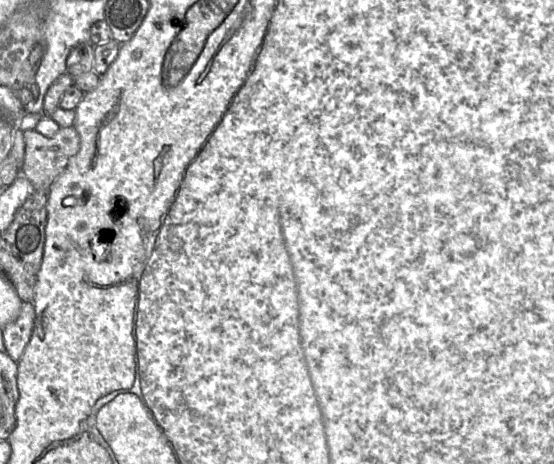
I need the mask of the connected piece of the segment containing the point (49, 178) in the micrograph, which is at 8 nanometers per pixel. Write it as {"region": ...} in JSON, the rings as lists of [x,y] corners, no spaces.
{"region":[[[74,126],[60,127],[52,137],[46,137],[36,129],[28,129],[24,131],[24,139],[25,156],[21,173],[35,190],[48,193],[70,158],[78,152],[79,135]]]}

